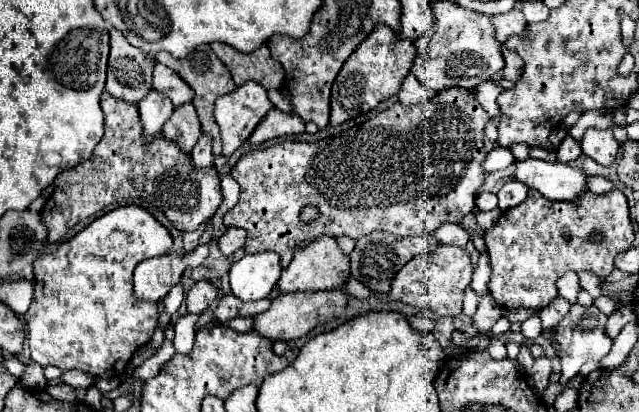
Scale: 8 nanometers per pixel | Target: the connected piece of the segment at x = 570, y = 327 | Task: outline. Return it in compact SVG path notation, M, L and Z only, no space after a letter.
M572 304L570 306L570 312L550 330L542 330L544 338L546 340L554 340L558 344L558 358L560 358L560 364L562 364L562 378L564 384L576 376L580 372L580 366L588 360L596 360L600 362L612 348L612 340L606 336L604 332L604 322L606 322L606 316L602 312L596 310L596 306L580 306L580 304Z

